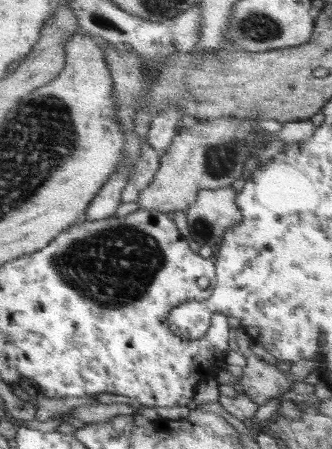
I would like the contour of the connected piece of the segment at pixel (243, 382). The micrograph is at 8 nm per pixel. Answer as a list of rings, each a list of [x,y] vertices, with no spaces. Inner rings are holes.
[[[239,327],[233,330],[242,357],[247,360],[243,374],[238,379],[238,384],[247,396],[259,406],[266,405],[271,399],[281,393],[291,390],[295,382],[290,372],[282,373],[278,365],[270,365],[260,359],[249,344],[245,331]]]

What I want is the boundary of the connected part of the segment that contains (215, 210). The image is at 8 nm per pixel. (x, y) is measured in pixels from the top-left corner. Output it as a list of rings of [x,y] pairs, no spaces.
[[[230,185],[201,190],[196,200],[184,211],[188,232],[198,246],[219,247],[223,234],[241,219],[241,212],[235,203],[236,195],[236,189]]]

